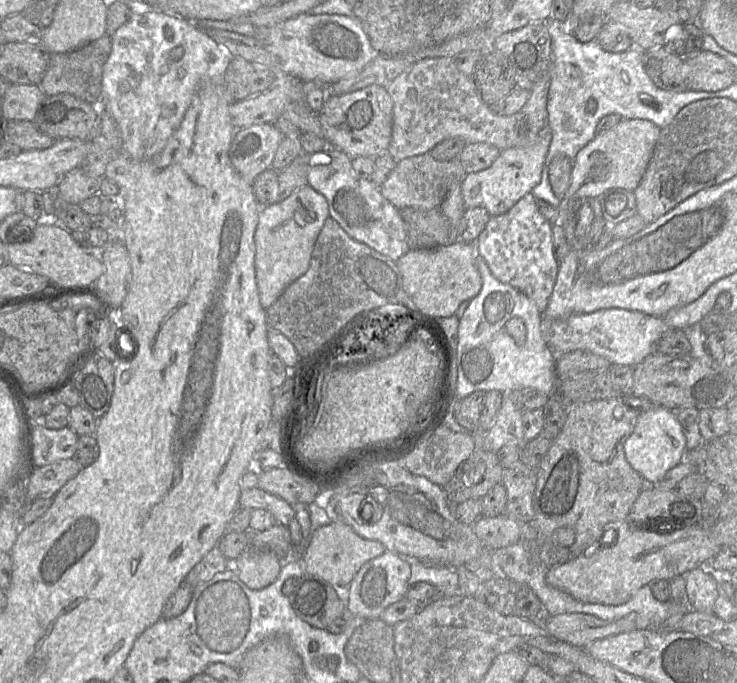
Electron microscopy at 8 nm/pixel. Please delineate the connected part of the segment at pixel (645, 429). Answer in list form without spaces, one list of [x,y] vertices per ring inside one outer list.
[[[662,406],[640,412],[632,434],[624,444],[625,456],[629,464],[647,482],[657,484],[665,474],[684,460],[686,438],[676,413]]]

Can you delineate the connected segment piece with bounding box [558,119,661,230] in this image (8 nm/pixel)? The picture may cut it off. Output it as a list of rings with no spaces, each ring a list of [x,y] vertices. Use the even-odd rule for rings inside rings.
[[[644,119],[622,120],[612,129],[596,135],[576,155],[572,162],[571,183],[560,199],[559,223],[564,230],[574,203],[580,198],[597,198],[612,188],[634,191],[649,164],[661,129]]]

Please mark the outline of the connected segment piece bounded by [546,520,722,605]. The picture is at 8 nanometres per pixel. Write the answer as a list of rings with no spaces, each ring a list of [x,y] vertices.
[[[629,520],[611,522],[603,527],[593,551],[549,568],[546,582],[582,602],[621,605],[653,580],[670,581],[694,568],[705,567],[721,547],[709,530],[699,525],[662,533]]]

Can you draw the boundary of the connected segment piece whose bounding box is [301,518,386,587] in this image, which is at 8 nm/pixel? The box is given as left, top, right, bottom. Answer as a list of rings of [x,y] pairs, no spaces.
[[[334,518],[331,523],[312,531],[308,548],[301,560],[307,574],[323,579],[333,587],[346,587],[363,564],[385,551],[381,542],[359,536],[344,521]]]

